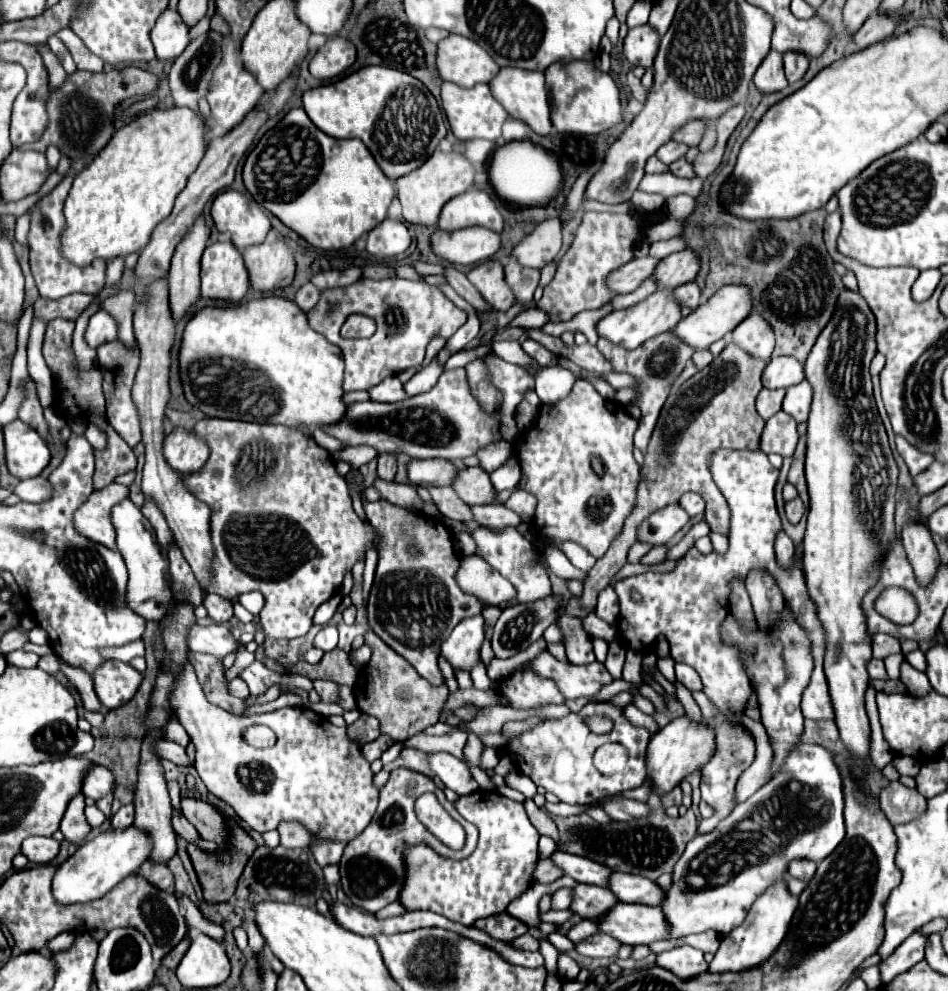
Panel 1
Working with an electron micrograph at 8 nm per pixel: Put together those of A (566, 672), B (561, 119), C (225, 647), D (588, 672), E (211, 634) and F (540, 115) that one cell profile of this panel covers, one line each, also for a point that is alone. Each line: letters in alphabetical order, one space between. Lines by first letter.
A D
B
C E
F

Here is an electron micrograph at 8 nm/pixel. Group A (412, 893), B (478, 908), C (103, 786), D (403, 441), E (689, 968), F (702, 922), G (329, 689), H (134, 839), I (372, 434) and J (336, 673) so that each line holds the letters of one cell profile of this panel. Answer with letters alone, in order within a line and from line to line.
A B
C
D I
E
F
G
H
J

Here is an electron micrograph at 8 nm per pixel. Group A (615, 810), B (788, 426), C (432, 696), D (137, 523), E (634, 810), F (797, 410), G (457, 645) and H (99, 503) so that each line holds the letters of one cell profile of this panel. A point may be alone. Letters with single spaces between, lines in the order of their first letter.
A E
B
C
D
F
G
H

